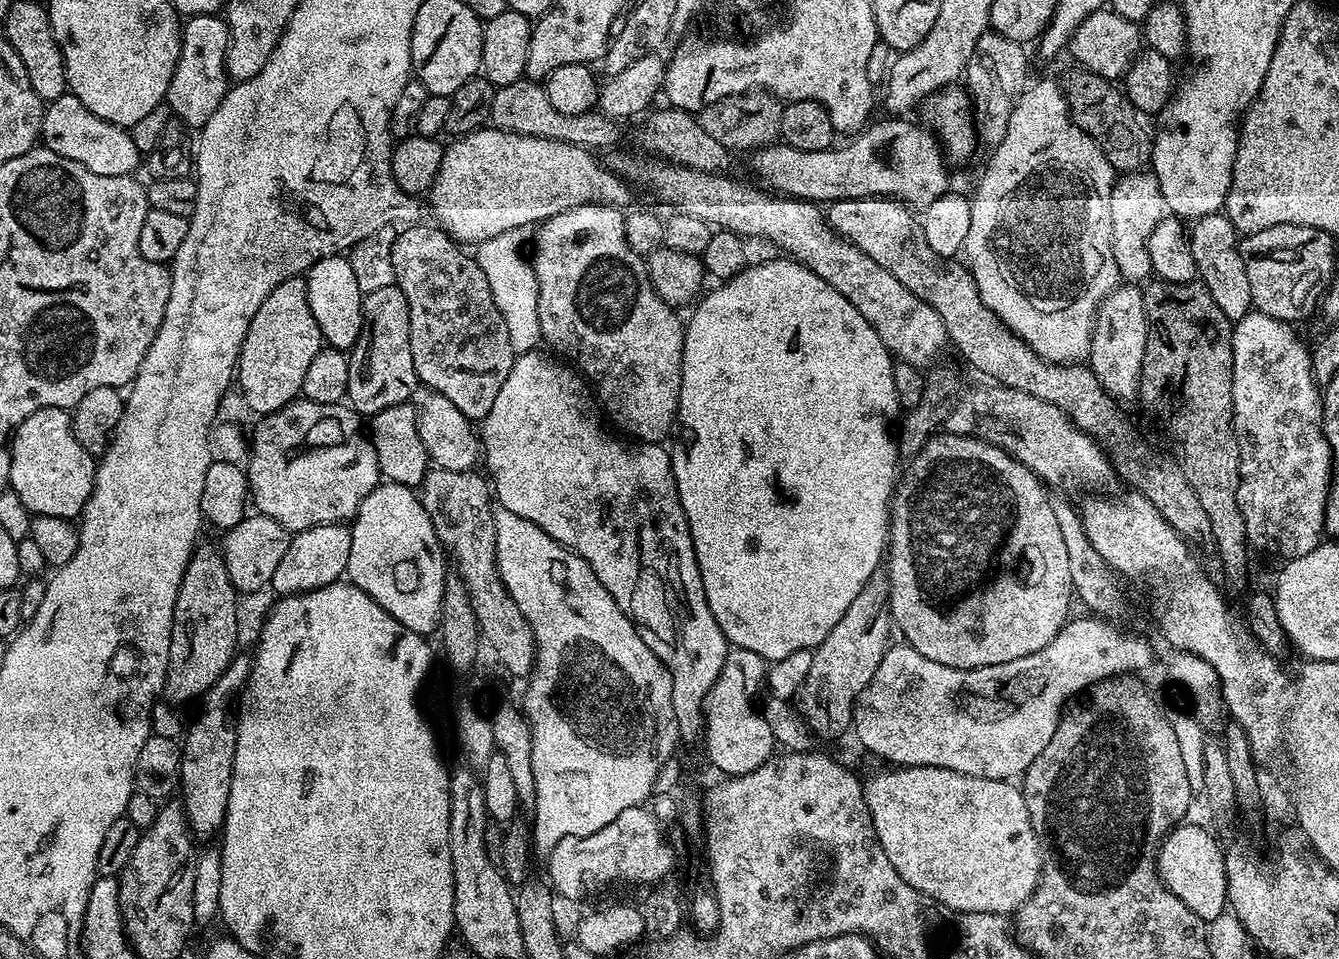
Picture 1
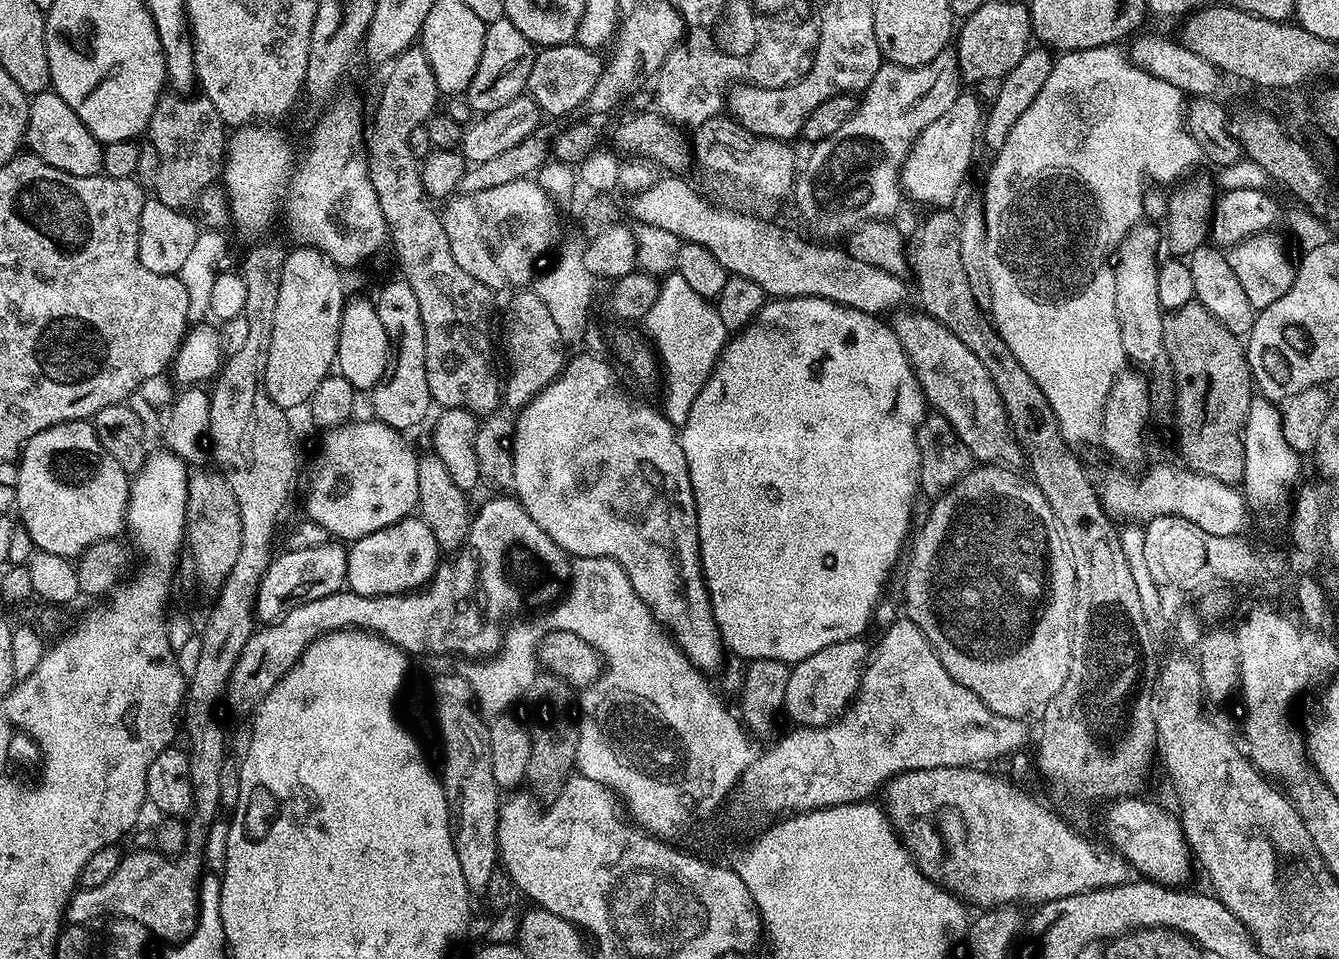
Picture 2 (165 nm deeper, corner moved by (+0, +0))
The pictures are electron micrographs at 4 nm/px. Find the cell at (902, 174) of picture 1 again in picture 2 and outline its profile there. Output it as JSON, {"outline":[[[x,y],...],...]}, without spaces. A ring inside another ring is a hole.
{"outline":[[[962,94],[938,118],[938,122],[930,122],[926,130],[916,139],[910,154],[906,158],[900,174],[900,187],[903,195],[920,204],[944,210],[956,200],[968,171],[972,168],[972,155],[978,148],[978,137],[982,132],[982,104],[976,96]]]}

